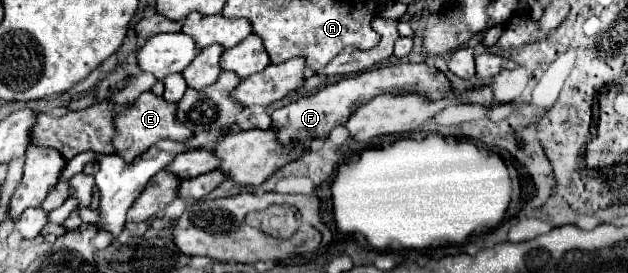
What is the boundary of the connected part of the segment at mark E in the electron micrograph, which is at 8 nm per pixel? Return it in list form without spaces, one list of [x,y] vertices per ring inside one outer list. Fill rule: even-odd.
[[[143,92],[135,102],[133,106],[121,114],[117,120],[115,120],[115,126],[117,126],[117,136],[113,140],[115,148],[117,148],[117,154],[123,156],[125,160],[131,160],[143,152],[147,152],[155,142],[159,140],[175,140],[175,142],[185,142],[187,138],[193,136],[193,132],[181,124],[177,120],[177,104],[169,104],[165,102],[163,98],[155,96],[153,92]]]

